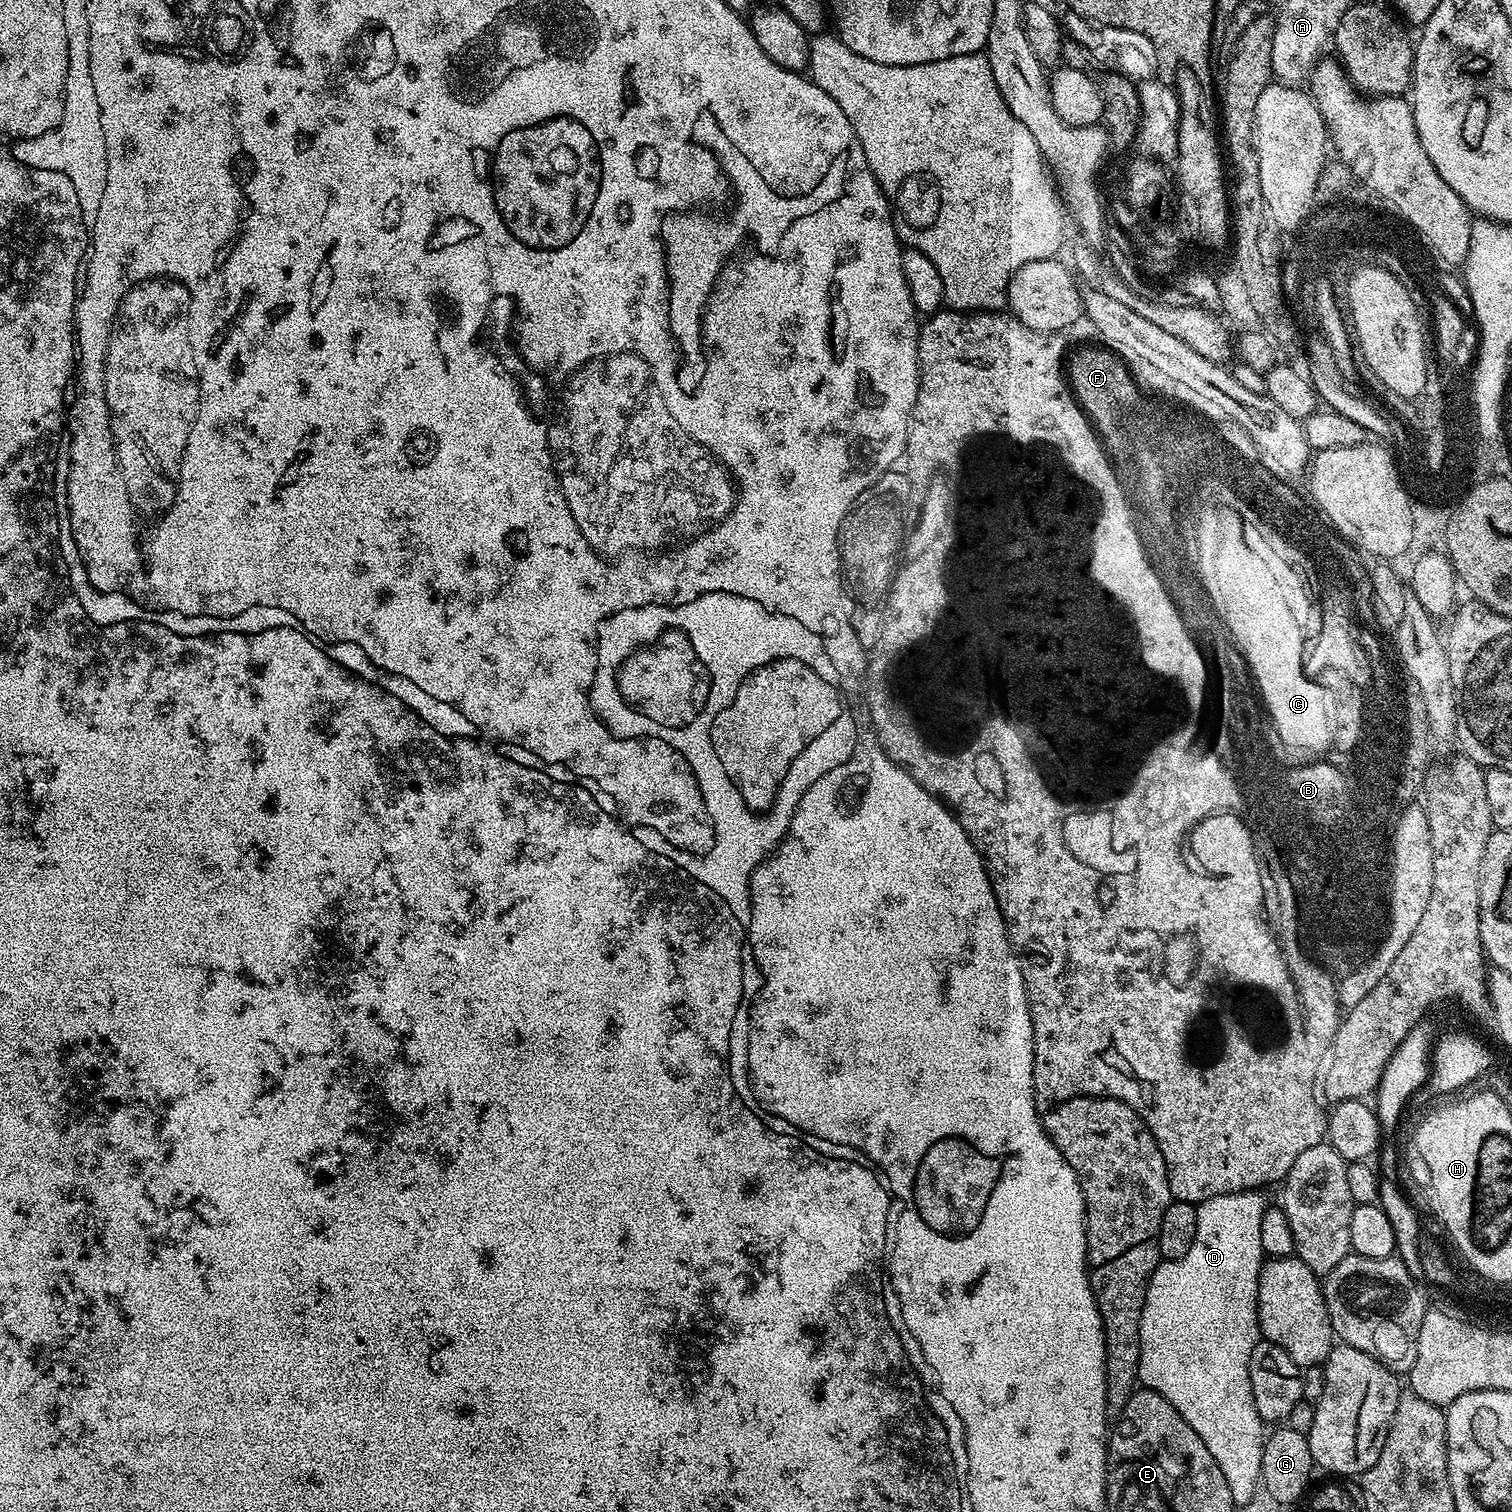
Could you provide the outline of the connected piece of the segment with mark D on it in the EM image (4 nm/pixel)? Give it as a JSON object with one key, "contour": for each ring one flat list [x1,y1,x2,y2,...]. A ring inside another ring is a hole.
{"contour":[[1249,1190,1246,1192,1235,1192,1234,1194,1222,1194,1209,1200,1203,1200,1196,1205,1196,1217,1198,1218,1198,1230,1194,1234,1194,1242,1190,1250,1182,1254,1177,1260,1161,1259,1160,1264,1154,1270,1154,1274,1148,1283,1146,1290,1146,1302,1142,1306,1142,1322,1140,1323,1140,1378,1139,1383,1143,1387,1152,1389,1153,1392,1162,1394,1190,1422,1190,1430,1206,1442,1206,1450,1214,1454,1214,1462,1222,1466,1222,1474,1226,1474,1226,1483,1230,1486,1233,1505,1243,1506,1254,1498,1261,1487,1260,1471,1262,1470,1262,1450,1266,1439,1266,1424,1261,1420,1258,1410,1254,1406,1254,1394,1250,1390,1250,1354,1254,1354,1254,1346,1261,1340,1260,1323,1258,1322,1258,1278,1260,1267,1266,1259,1262,1250,1262,1218,1266,1201,1265,1193,1260,1190]]}

